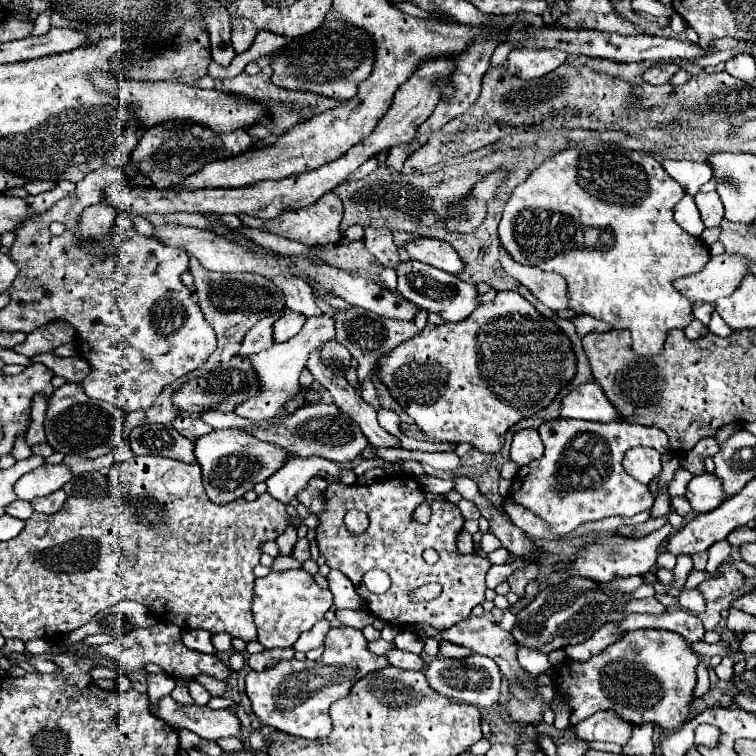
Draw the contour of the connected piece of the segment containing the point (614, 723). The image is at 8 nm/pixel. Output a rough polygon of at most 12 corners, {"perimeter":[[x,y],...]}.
{"perimeter":[[613,710],[585,718],[573,732],[591,742],[625,746],[633,726]]}

